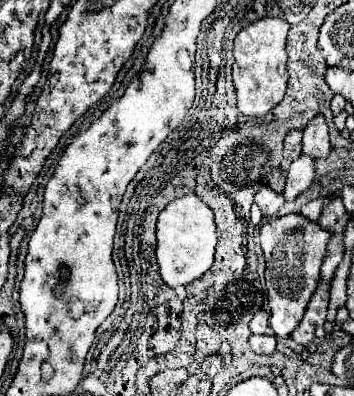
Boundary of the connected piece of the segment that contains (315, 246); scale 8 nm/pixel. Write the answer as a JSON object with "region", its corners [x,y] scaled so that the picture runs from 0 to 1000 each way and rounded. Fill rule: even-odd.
{"region":[[[847,538],[774,548],[734,573],[734,619],[751,649],[751,735],[763,770],[763,831],[785,851],[814,851],[847,816],[864,770],[904,715],[904,674],[921,649],[932,583]]]}

